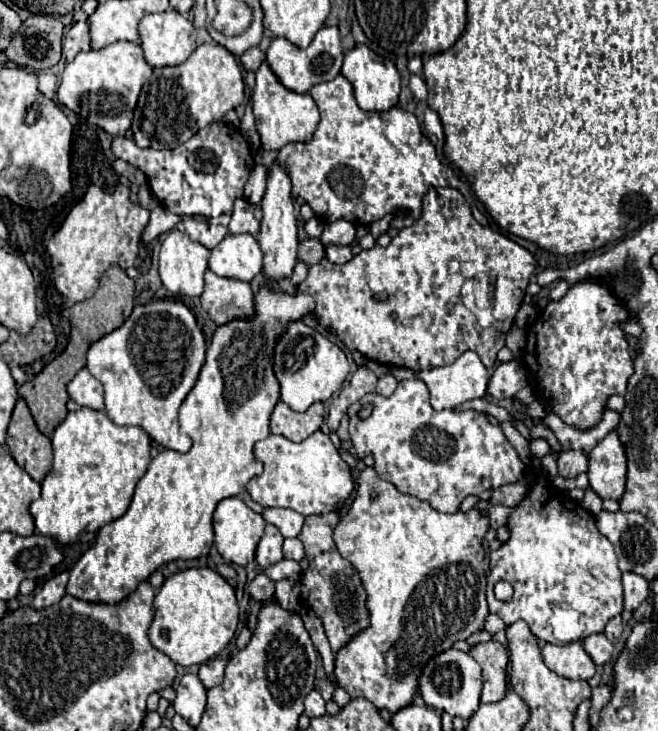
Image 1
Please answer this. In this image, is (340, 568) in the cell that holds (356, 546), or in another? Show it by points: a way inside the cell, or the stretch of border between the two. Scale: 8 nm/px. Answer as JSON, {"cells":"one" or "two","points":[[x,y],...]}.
{"cells":"two","points":[[370,614],[369,610],[367,610],[367,593],[360,579],[360,574],[350,561],[340,555],[333,538],[334,529],[341,519]]}

